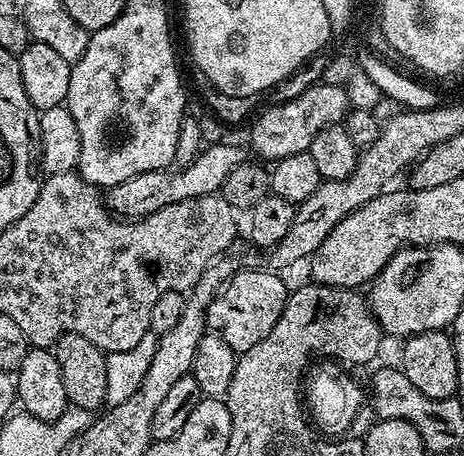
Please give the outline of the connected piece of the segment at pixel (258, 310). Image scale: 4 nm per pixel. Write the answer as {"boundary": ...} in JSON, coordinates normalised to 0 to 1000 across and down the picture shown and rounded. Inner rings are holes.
{"boundary":[[[526,590],[506,596],[481,623],[463,658],[446,671],[448,719],[509,774],[545,765],[554,748],[571,748],[571,739],[580,739],[580,721],[597,713],[597,695],[606,695],[619,667],[623,629],[610,623],[610,612],[601,605],[608,601],[584,590],[558,592]]]}

